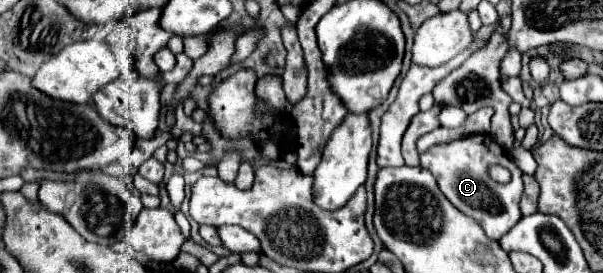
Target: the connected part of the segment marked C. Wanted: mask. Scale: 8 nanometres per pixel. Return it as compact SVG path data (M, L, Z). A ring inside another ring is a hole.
M475 134L449 144L431 146L427 152L421 154L421 166L435 176L445 198L457 210L477 220L489 238L499 240L503 234L507 234L507 230L511 230L521 220L519 210L519 198L523 194L521 170L509 160L507 152L489 134ZM491 164L505 166L511 172L511 182L509 184L493 182L487 176L487 166Z

